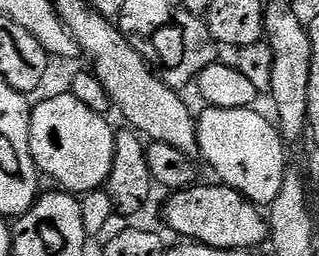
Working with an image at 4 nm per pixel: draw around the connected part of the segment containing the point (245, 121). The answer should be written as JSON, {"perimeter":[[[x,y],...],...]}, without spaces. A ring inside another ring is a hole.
{"perimeter":[[[210,106],[198,113],[198,153],[203,154],[207,164],[216,172],[218,179],[227,187],[237,190],[252,204],[269,206],[281,194],[281,182],[289,171],[287,165],[288,145],[279,134],[279,129],[250,108],[213,108]]]}

